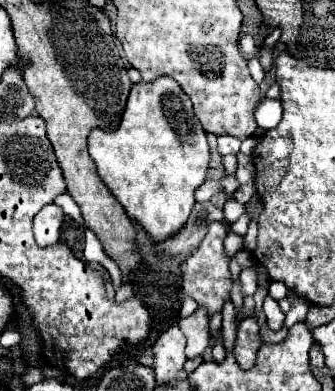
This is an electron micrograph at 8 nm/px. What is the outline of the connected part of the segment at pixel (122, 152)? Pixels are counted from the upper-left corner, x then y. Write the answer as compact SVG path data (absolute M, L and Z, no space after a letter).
M159 76L153 82L133 84L119 126L113 132L93 128L89 136L89 154L97 164L101 180L107 184L117 202L127 210L127 216L139 222L155 240L165 240L187 222L195 204L193 192L205 182L209 168L209 144L205 130L193 114L191 100L183 94L183 88L179 88L179 84L169 76Z

